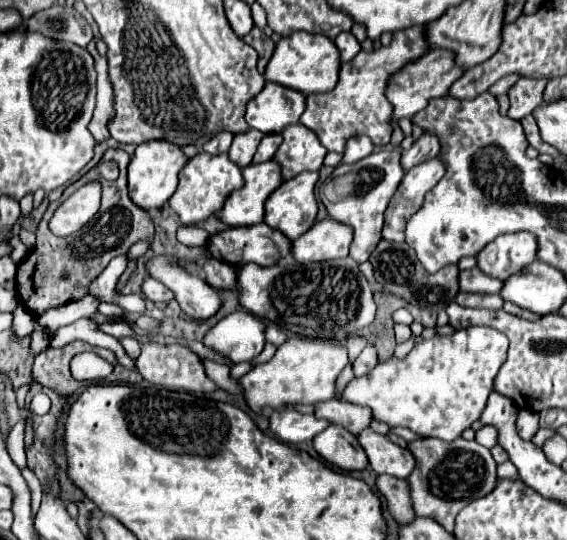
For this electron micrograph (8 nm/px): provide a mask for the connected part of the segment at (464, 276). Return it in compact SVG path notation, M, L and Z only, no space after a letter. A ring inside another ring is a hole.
M479 268L463 270L461 272L461 290L463 292L485 292L485 294L499 294L503 282L483 274Z

